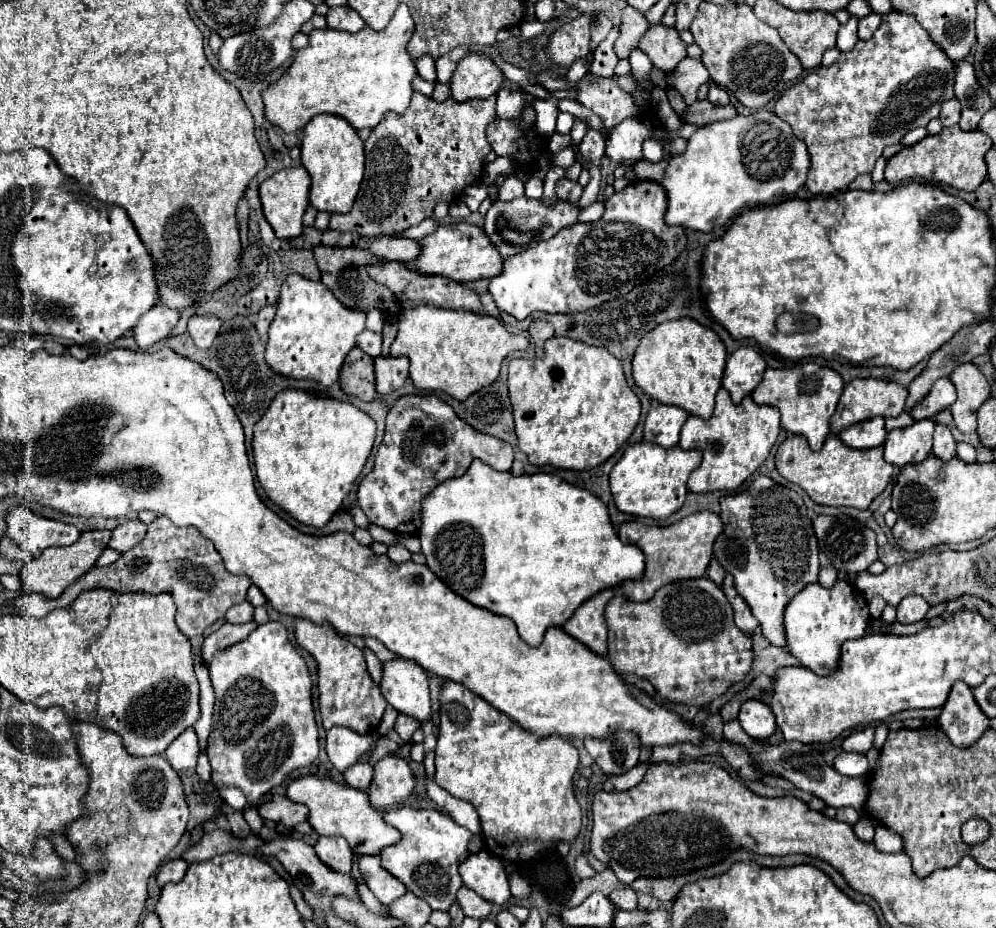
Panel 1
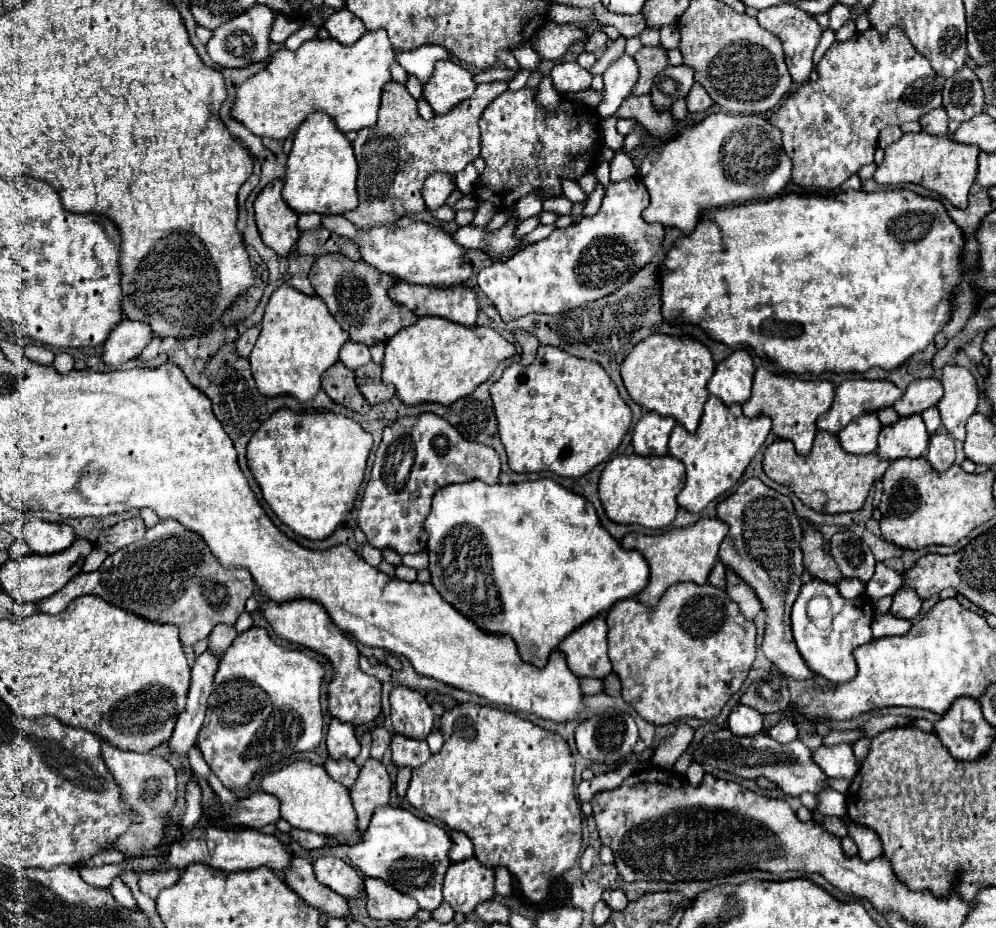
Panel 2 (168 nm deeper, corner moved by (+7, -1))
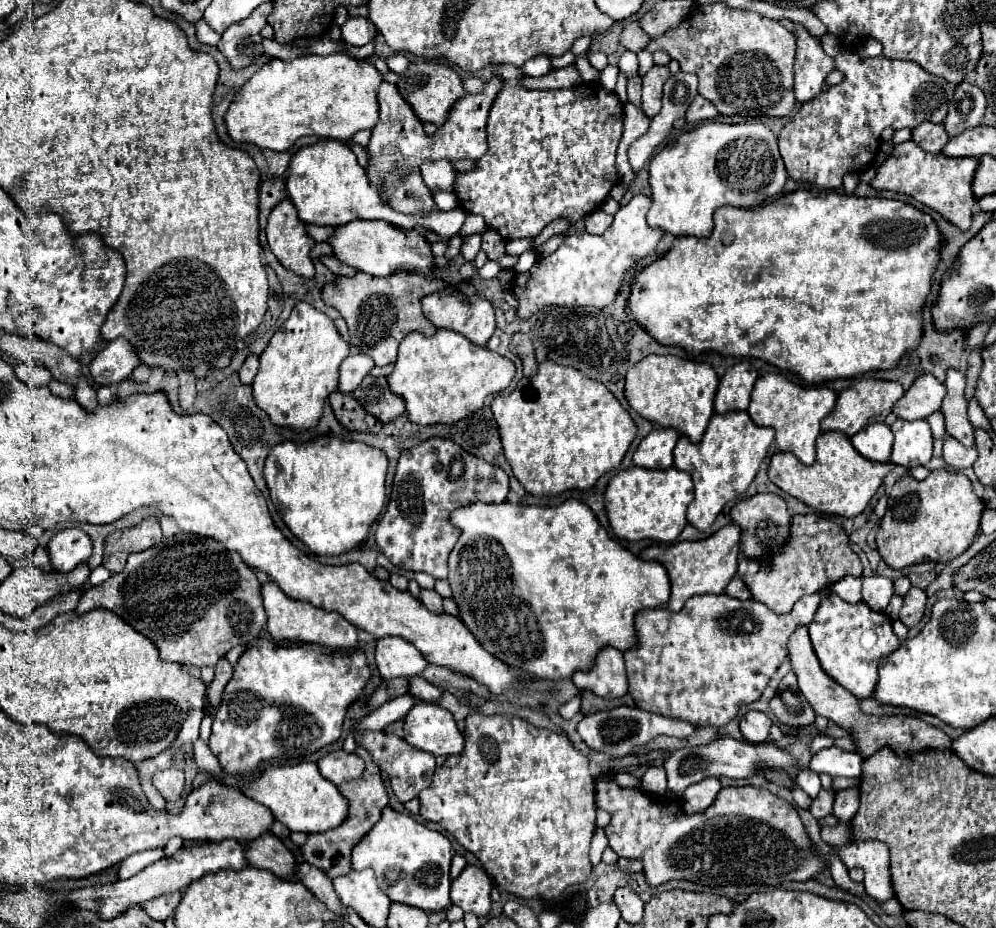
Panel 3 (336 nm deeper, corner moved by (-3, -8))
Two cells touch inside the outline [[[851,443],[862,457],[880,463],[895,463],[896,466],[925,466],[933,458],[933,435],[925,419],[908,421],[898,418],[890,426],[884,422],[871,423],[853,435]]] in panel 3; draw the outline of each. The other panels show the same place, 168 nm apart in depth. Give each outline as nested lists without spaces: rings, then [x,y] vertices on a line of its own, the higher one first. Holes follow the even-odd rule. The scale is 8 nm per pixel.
[[[898,418],[890,427],[894,436],[891,463],[915,468],[925,466],[932,460],[933,435],[928,420],[908,421]]]
[[[878,422],[871,423],[858,431],[852,436],[851,443],[862,457],[866,457],[870,461],[888,463],[893,440],[891,427],[884,422]]]

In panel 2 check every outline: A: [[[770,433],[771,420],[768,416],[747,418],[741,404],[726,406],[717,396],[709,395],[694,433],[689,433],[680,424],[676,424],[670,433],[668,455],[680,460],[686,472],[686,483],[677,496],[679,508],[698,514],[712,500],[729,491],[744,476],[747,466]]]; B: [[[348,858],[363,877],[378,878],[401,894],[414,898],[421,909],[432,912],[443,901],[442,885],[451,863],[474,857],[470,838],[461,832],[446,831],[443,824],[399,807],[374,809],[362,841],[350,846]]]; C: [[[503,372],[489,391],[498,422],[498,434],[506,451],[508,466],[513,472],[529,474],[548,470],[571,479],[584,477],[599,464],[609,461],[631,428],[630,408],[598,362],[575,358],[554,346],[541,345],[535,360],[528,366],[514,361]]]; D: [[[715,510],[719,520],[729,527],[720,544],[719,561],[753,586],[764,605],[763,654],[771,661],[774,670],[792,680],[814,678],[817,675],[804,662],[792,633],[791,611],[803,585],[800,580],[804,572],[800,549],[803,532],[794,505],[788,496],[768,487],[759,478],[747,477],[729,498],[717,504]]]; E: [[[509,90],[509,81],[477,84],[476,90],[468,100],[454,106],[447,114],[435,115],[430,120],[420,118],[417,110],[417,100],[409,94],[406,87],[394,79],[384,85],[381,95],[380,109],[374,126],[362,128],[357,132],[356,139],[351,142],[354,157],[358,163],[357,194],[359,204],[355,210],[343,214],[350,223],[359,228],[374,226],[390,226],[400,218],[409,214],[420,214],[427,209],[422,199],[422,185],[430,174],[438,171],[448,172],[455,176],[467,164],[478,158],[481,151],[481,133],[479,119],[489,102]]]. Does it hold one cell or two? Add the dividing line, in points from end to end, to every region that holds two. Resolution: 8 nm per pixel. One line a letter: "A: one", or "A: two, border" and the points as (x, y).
A: one
B: two, border (449, 832), (448, 837), (451, 845), (447, 850), (447, 858), (450, 863)
C: one
D: one
E: one

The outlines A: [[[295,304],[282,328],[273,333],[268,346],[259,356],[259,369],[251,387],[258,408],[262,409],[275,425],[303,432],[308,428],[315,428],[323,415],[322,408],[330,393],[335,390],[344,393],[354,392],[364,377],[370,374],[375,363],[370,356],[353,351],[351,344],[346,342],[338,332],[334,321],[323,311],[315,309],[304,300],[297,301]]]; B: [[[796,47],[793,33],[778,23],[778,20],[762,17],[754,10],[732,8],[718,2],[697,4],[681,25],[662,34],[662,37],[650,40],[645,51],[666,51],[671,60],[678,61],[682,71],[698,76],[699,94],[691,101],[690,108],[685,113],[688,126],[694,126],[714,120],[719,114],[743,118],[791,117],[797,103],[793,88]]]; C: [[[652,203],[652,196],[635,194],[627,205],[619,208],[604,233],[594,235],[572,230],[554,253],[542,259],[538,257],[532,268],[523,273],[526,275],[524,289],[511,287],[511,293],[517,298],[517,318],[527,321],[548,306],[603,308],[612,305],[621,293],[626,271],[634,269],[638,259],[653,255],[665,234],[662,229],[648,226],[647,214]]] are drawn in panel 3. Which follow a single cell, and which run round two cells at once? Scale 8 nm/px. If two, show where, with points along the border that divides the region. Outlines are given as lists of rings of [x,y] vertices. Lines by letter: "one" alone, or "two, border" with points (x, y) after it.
A: two, border (352, 350), (339, 364), (337, 389)
B: two, border (699, 94), (706, 98), (719, 113)
C: one

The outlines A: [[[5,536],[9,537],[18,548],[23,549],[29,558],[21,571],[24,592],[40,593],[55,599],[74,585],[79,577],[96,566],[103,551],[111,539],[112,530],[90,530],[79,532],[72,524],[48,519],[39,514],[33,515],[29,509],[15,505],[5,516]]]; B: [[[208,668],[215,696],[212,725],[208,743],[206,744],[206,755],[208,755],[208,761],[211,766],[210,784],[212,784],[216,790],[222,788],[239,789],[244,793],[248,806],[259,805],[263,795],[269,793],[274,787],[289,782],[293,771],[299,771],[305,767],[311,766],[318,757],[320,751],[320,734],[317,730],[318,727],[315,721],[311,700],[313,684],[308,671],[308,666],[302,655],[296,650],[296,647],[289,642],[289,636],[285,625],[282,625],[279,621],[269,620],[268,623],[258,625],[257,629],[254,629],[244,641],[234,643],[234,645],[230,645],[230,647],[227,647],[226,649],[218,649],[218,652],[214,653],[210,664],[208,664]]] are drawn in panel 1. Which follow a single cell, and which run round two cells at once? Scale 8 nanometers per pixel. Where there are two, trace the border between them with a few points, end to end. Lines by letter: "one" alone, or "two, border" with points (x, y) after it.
A: two, border (81, 532), (78, 538), (70, 544), (49, 546), (37, 556), (29, 558)
B: one

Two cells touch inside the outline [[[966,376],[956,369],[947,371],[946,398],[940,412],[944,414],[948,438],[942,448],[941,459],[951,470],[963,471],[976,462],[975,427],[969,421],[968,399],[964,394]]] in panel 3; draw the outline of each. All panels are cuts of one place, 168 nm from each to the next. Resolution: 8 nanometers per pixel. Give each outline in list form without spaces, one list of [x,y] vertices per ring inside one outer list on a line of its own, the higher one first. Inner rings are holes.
[[[949,369],[944,382],[946,398],[939,411],[944,414],[947,436],[971,448],[975,447],[975,427],[969,421],[969,401],[964,394],[965,387],[966,376],[959,370]]]
[[[948,436],[943,446],[941,459],[946,462],[951,470],[966,470],[972,467],[978,458],[975,447],[965,447],[952,436]]]

